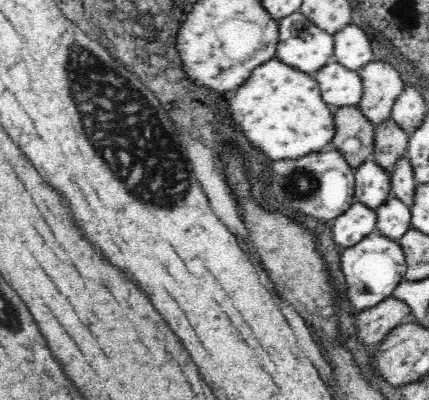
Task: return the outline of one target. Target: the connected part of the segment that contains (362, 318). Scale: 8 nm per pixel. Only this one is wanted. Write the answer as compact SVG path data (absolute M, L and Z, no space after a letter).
M396 297L386 298L372 308L365 309L356 320L358 335L364 343L378 343L390 336L398 326L411 322L411 309Z

